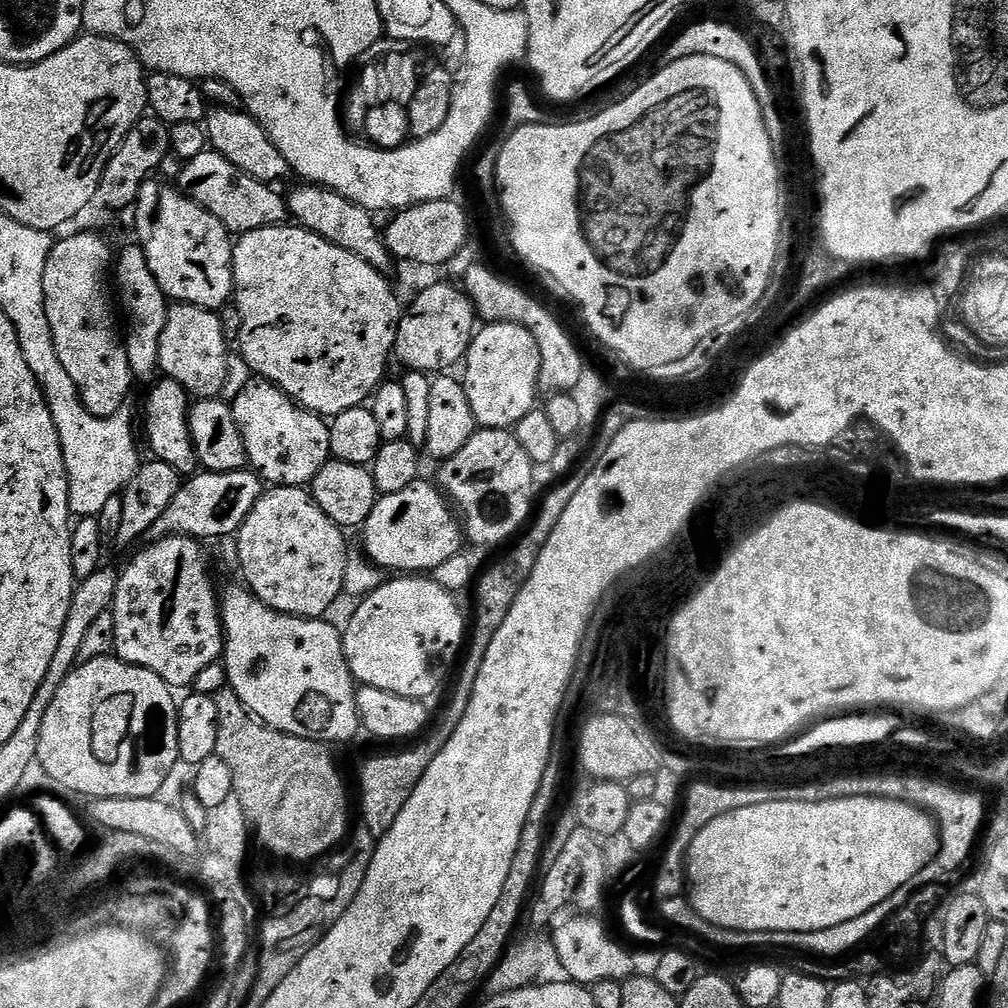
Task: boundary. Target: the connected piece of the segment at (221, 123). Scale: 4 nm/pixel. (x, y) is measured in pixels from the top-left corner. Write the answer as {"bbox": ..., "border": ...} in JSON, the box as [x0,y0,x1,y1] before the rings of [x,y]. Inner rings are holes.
{"bbox":[202,106,290,186],"border":[[[216,106],[205,115],[202,123],[208,134],[211,151],[222,154],[222,158],[234,162],[234,166],[250,174],[250,178],[273,186],[279,185],[279,180],[287,178],[288,171],[290,172],[288,157],[280,153],[278,146],[274,146],[271,135],[266,130],[262,130],[255,116],[248,115],[247,111],[240,108]]]}

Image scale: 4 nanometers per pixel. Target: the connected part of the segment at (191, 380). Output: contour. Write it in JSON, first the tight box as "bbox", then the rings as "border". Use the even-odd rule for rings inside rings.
{"bbox":[159,303,228,398],"border":[[[173,303],[168,309],[166,330],[162,330],[159,371],[167,379],[178,382],[192,398],[216,398],[228,384],[228,349],[222,322],[211,308]]]}

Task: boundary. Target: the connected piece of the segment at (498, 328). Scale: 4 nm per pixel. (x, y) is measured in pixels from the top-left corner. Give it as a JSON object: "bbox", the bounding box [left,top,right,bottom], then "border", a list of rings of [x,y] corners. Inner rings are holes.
{"bbox":[462,323,541,430],"border":[[[485,323],[483,327],[473,336],[462,361],[462,383],[480,428],[512,430],[537,407],[541,382],[538,342],[534,342],[534,334],[521,324]]]}

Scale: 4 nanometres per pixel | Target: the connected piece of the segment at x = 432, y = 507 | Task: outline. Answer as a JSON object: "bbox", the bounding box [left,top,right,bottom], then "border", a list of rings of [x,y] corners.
{"bbox":[362,479,466,574],"border":[[[418,479],[398,494],[381,495],[370,510],[370,518],[362,526],[362,548],[376,567],[393,568],[396,574],[430,574],[446,558],[462,551],[466,537],[461,521],[452,517],[453,505],[435,483],[427,484],[426,480]]]}

